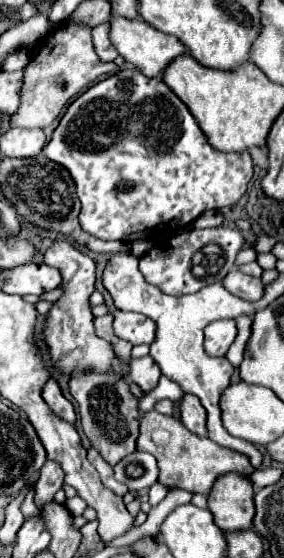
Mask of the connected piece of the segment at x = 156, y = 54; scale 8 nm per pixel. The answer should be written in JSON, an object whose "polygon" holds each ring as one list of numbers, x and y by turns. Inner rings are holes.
{"polygon":[[111,16,109,26,111,26,109,38,111,38,111,44,117,48,117,52,125,58,125,62,131,62,139,72,143,72,149,78,161,76,161,72,165,70,165,66,173,58,177,58,177,56,187,52,187,48,175,36,155,30,145,20,127,20,127,18]]}

